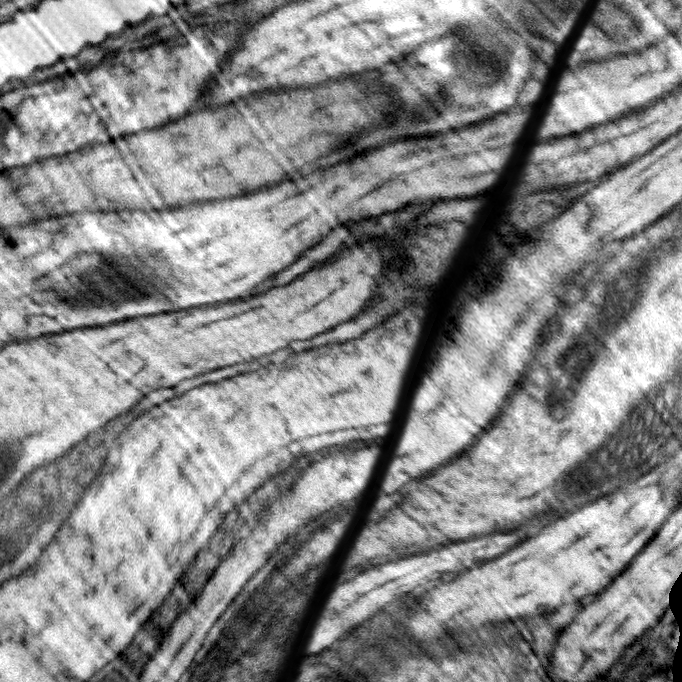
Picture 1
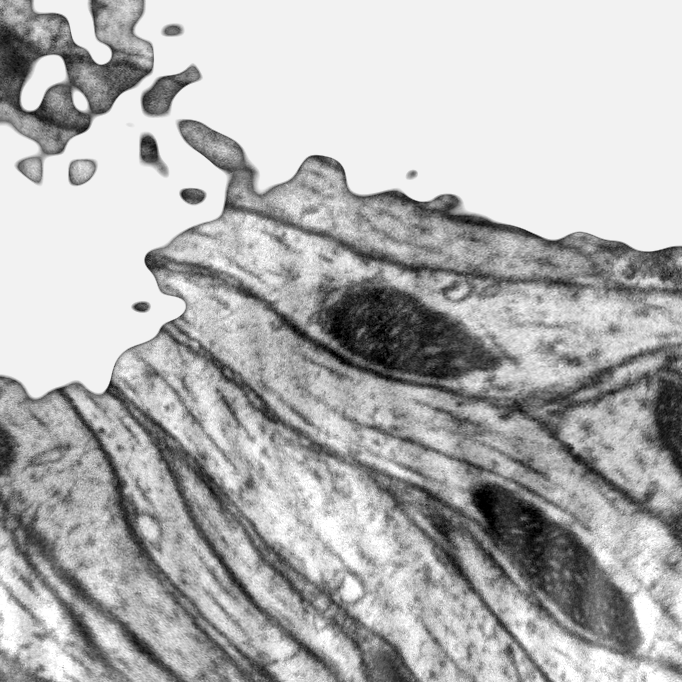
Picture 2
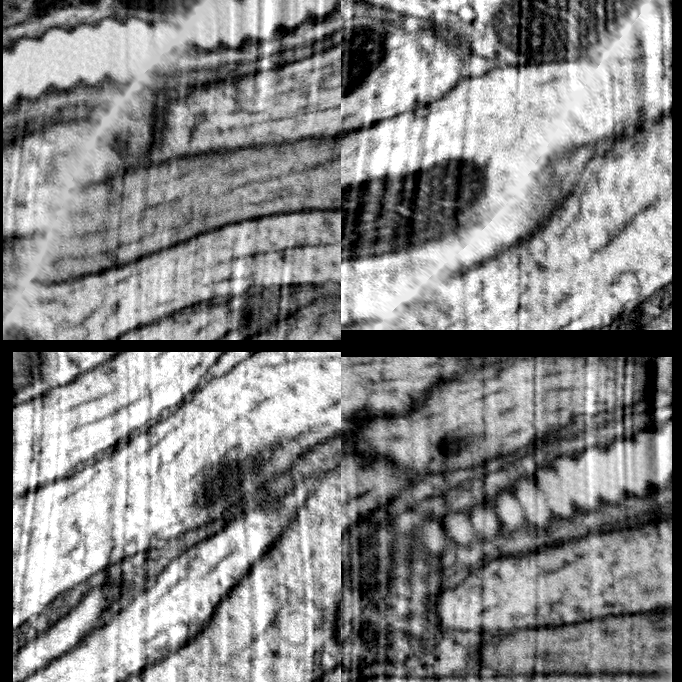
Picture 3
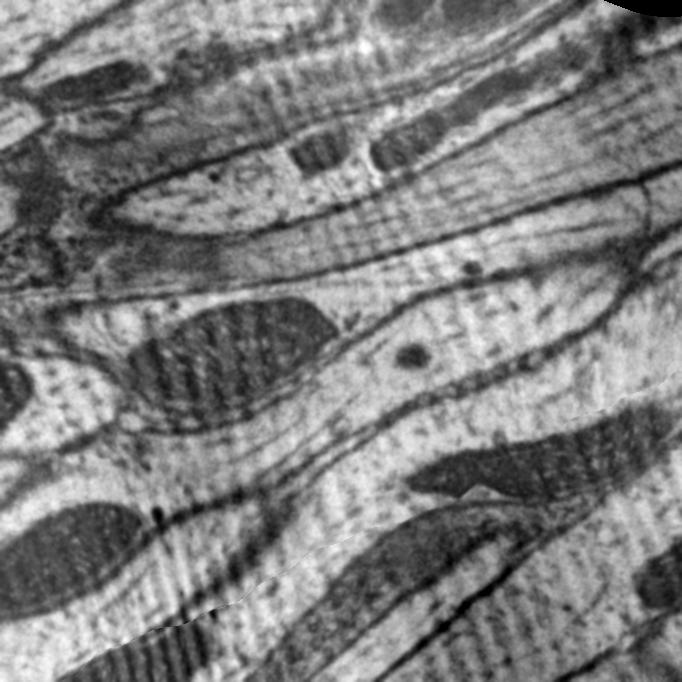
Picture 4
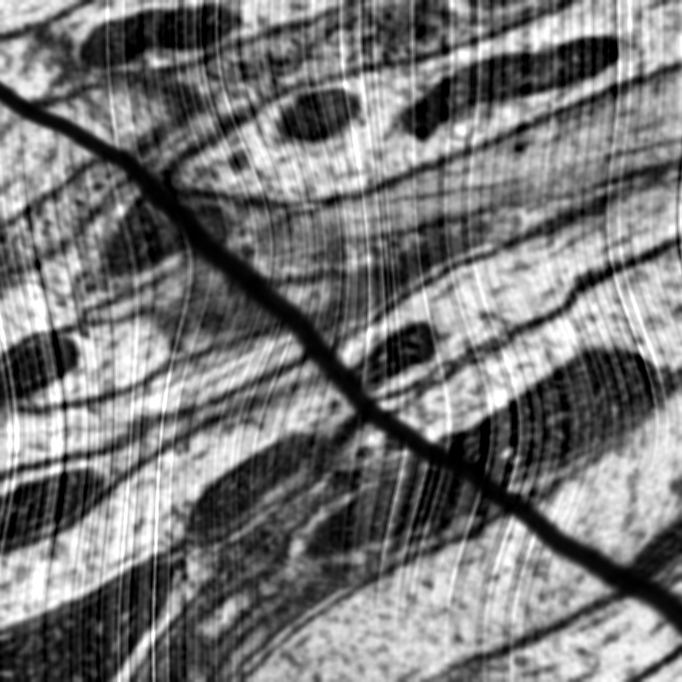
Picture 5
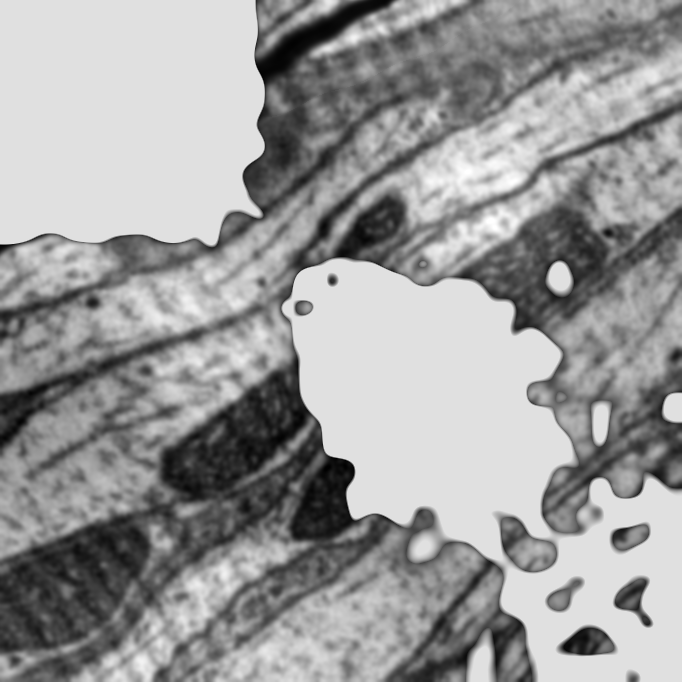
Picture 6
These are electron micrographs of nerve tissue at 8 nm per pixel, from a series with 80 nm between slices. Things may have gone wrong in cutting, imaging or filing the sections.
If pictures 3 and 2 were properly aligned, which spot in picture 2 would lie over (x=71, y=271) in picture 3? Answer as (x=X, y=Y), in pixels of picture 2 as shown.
(x=283, y=210)

